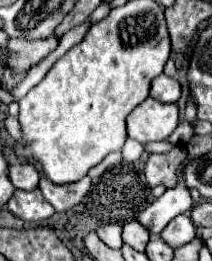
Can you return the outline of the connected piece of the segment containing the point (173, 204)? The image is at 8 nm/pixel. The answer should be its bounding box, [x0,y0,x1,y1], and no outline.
[137,183,193,233]

